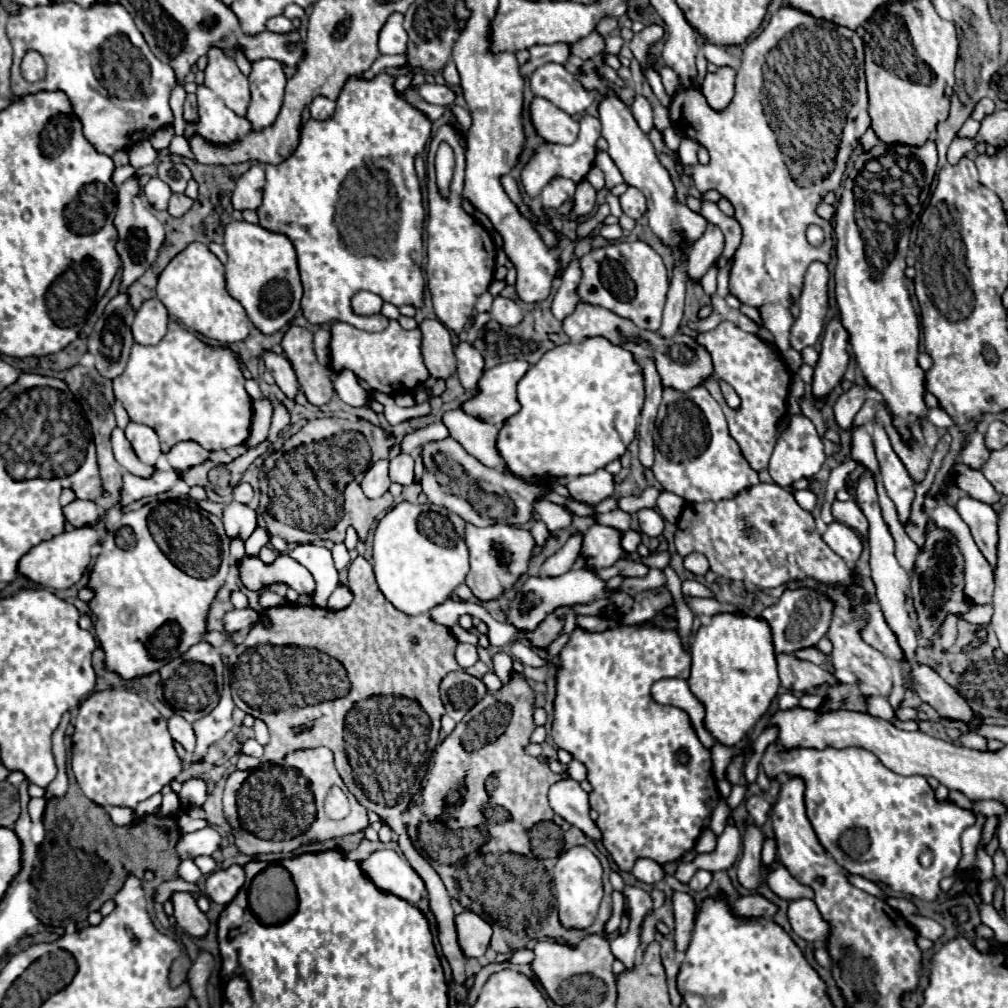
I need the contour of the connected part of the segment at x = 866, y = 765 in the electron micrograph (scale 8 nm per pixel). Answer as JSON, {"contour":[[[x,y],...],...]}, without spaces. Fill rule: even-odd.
{"contour":[[[769,745],[767,751],[765,751],[763,757],[761,757],[761,765],[765,767],[767,777],[777,777],[781,771],[785,771],[785,773],[789,773],[789,775],[799,775],[799,777],[805,781],[805,807],[807,807],[807,817],[809,817],[809,821],[811,821],[811,825],[813,825],[813,829],[815,829],[815,833],[817,833],[819,843],[821,843],[821,845],[825,847],[825,851],[837,861],[837,865],[849,869],[849,873],[853,873],[853,875],[861,875],[861,877],[873,881],[873,883],[885,883],[885,885],[891,887],[895,893],[907,895],[907,897],[911,897],[911,899],[915,899],[915,901],[927,901],[927,903],[929,903],[929,901],[935,901],[935,895],[941,895],[941,887],[939,887],[941,879],[955,875],[957,865],[959,865],[959,861],[961,861],[961,841],[959,841],[959,837],[961,837],[961,833],[963,833],[965,827],[977,823],[977,817],[975,817],[973,811],[963,809],[963,807],[957,807],[957,805],[951,803],[951,801],[937,801],[935,791],[931,789],[931,785],[927,783],[927,779],[925,779],[923,775],[903,777],[903,775],[899,775],[899,773],[893,773],[893,771],[887,769],[871,751],[865,751],[865,749],[859,749],[859,747],[847,747],[844,749],[827,747],[821,751],[817,749],[793,749],[791,753],[775,753],[775,745]],[[855,825],[859,825],[861,829],[867,829],[867,831],[869,831],[869,837],[871,837],[871,845],[867,847],[867,853],[861,853],[861,861],[859,861],[859,859],[853,859],[855,853],[849,853],[849,855],[847,855],[847,849],[841,849],[841,847],[839,847],[839,837],[841,837],[843,833],[847,833],[847,829],[851,829],[851,827],[855,827]],[[923,851],[931,851],[931,853],[933,853],[933,863],[931,863],[929,867],[923,867],[923,865],[919,863],[919,857],[921,857]]]}

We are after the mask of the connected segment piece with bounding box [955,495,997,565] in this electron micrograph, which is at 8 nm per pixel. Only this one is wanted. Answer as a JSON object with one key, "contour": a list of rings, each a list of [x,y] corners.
{"contour":[[[961,497],[959,503],[955,505],[957,513],[961,519],[969,525],[973,539],[981,553],[987,557],[991,565],[995,565],[995,525],[997,525],[997,513],[993,511],[991,505],[981,503],[973,497]]]}

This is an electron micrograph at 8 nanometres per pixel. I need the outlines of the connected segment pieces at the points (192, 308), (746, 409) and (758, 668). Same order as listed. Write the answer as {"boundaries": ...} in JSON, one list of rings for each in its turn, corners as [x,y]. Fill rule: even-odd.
{"boundaries":[[[[189,245],[183,253],[171,259],[167,269],[159,275],[157,297],[167,307],[169,315],[177,317],[185,327],[195,329],[211,341],[231,345],[245,341],[249,335],[249,317],[243,305],[225,289],[225,267],[207,249],[207,245]]],[[[729,321],[719,323],[713,331],[699,333],[697,341],[701,345],[707,345],[707,351],[711,353],[715,365],[715,377],[705,381],[705,389],[723,407],[723,413],[729,423],[729,431],[733,439],[739,443],[739,447],[743,449],[743,455],[747,457],[749,465],[755,471],[765,469],[769,465],[771,451],[777,443],[775,427],[787,415],[787,393],[789,393],[791,371],[787,369],[787,365],[771,345],[767,345],[753,333],[741,331],[737,325]],[[719,379],[729,383],[741,397],[739,411],[729,409],[727,403],[723,401]]],[[[739,609],[737,613],[717,613],[711,617],[709,625],[701,625],[691,639],[691,677],[689,687],[705,705],[705,725],[717,741],[723,745],[737,745],[769,709],[771,701],[779,691],[779,673],[775,647],[771,637],[771,627],[765,619],[753,617],[747,611]]]]}

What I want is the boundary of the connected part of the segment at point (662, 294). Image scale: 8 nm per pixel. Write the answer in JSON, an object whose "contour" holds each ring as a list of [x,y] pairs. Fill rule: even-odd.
{"contour":[[[611,241],[591,249],[579,259],[583,277],[577,287],[581,303],[609,309],[611,313],[633,321],[637,327],[657,331],[669,291],[669,277],[659,253],[645,241]]]}

